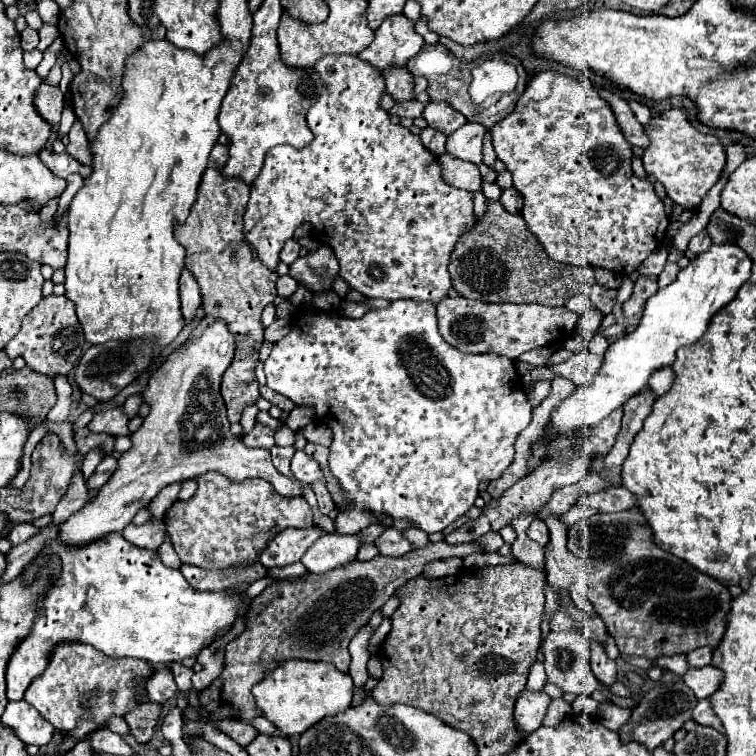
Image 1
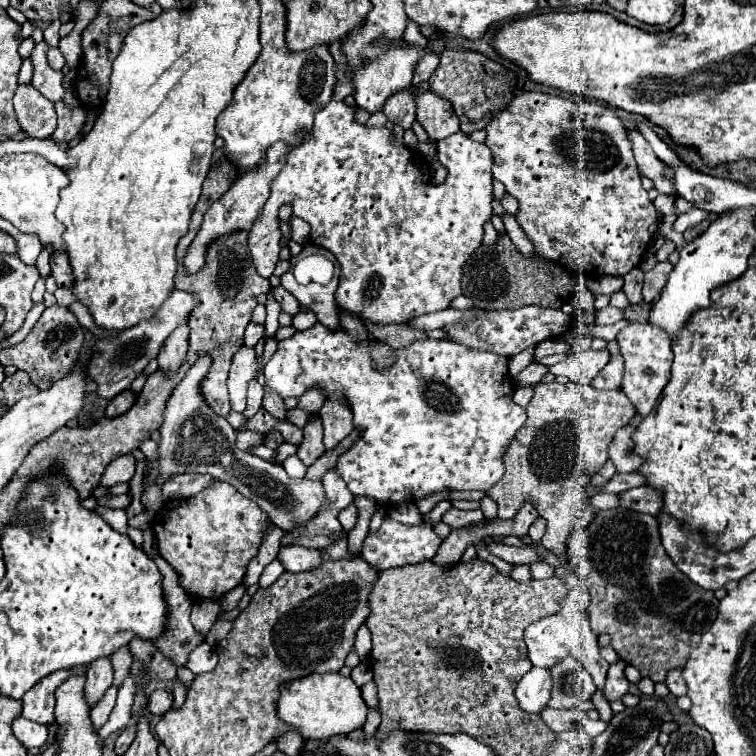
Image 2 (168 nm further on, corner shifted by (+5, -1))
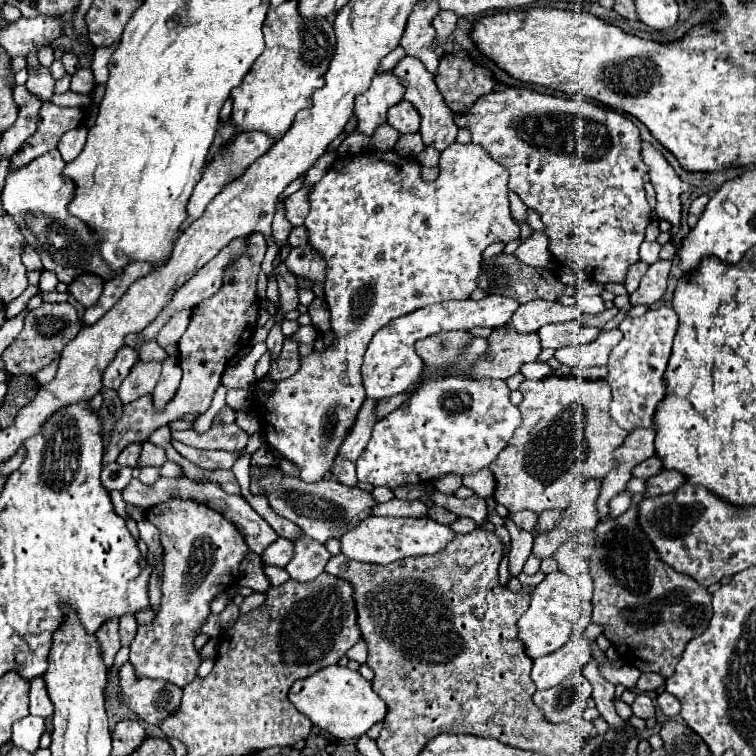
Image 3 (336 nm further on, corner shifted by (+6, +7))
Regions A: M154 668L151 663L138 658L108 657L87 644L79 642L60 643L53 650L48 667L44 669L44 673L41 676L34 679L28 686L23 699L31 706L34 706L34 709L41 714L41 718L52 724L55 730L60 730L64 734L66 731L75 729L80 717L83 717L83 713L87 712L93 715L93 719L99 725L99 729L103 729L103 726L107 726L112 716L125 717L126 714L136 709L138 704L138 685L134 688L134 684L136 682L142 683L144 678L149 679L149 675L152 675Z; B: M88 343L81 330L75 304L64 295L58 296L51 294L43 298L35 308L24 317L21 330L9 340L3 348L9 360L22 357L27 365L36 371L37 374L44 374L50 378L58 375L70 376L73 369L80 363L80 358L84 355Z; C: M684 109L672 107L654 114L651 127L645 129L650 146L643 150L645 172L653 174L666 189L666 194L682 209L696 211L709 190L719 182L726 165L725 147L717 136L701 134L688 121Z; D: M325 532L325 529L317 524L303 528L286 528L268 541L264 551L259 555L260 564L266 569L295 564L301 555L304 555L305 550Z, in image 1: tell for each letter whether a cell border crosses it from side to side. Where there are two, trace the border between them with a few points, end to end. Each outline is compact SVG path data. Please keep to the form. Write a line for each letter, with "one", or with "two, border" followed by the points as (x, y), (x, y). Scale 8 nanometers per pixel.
A: one
B: one
C: one
D: one

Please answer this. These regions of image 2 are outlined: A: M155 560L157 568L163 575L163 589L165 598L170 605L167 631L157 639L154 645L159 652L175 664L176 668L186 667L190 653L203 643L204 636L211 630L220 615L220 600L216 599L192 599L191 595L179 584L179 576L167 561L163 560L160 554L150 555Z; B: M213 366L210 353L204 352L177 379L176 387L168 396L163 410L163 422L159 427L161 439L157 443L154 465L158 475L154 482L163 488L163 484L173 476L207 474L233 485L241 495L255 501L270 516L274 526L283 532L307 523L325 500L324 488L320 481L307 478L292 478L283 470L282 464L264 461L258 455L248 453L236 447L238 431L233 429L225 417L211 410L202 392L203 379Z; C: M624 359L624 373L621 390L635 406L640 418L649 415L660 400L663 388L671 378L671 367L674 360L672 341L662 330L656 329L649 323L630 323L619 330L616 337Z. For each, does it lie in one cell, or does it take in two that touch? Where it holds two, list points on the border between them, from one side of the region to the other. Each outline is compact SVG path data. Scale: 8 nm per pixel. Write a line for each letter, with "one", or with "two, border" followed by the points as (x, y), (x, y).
A: two, border (193, 599), (189, 620), (192, 626), (203, 636)
B: one
C: one

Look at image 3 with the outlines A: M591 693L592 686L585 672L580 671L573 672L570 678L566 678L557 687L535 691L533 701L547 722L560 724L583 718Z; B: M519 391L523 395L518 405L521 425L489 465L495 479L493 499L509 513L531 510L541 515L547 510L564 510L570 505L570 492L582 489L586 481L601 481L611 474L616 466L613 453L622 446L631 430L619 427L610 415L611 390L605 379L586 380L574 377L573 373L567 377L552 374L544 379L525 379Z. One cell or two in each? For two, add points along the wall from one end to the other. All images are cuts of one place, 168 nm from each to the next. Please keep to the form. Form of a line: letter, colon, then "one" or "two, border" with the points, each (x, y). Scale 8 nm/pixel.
A: one
B: one

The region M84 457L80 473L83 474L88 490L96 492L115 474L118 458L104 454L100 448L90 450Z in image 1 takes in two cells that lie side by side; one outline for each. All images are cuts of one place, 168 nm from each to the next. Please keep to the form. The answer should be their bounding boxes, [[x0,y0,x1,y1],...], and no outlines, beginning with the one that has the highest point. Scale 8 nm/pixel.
[[80,448,107,483],[87,455,118,492]]

